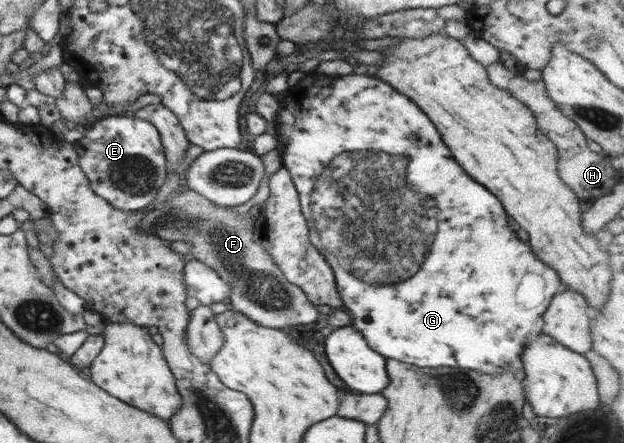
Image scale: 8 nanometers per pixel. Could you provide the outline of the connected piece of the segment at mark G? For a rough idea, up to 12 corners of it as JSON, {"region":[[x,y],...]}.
{"region":[[409,97],[276,116],[367,344],[500,373],[563,288]]}

